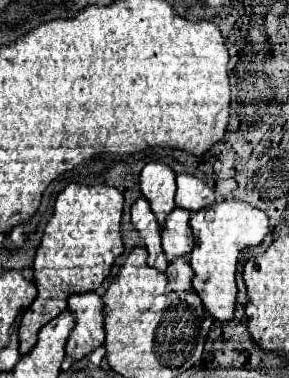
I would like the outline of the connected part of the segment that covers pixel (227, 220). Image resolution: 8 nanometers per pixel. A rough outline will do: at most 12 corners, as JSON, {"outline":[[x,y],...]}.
{"outline":[[223,199],[191,213],[193,289],[233,319],[239,251],[269,233],[263,209]]}

